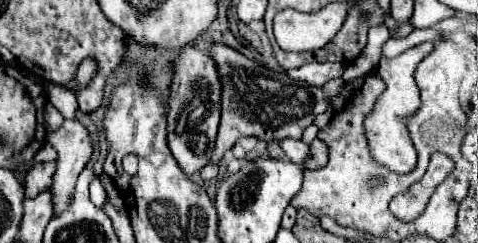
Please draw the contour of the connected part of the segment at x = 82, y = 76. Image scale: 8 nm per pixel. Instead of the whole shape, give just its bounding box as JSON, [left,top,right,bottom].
[77,59,97,85]

